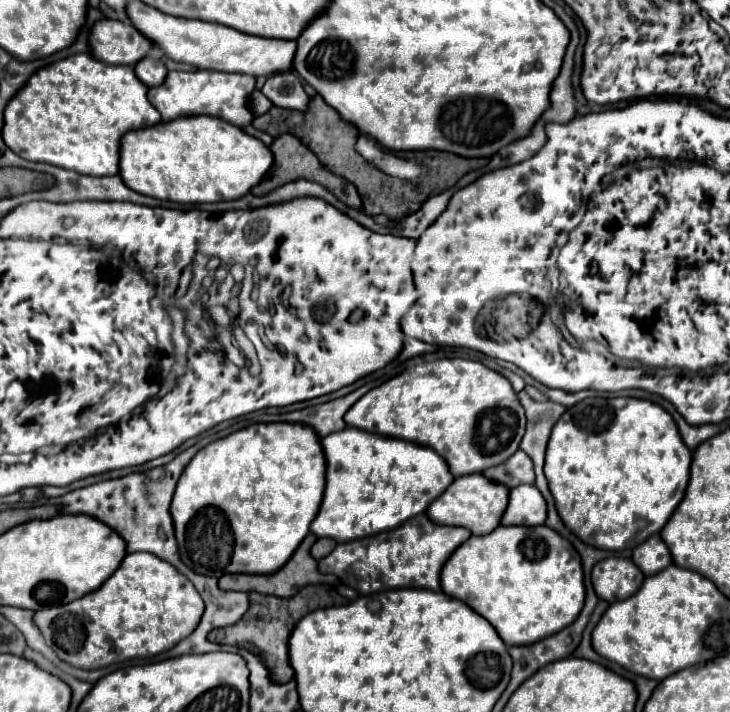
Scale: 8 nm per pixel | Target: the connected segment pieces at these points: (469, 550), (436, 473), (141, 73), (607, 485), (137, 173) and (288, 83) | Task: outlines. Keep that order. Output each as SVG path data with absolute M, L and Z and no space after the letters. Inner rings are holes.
M497 526L483 536L471 536L443 566L443 592L465 602L491 622L507 646L535 644L579 616L585 602L581 556L559 532L543 526Z
M347 428L325 436L321 446L327 458L327 488L311 532L315 536L331 536L337 542L397 528L411 516L425 512L453 482L447 462L435 450L401 438Z
M147 56L135 66L135 74L145 86L155 88L155 86L161 86L163 80L167 78L167 68L161 60L155 60L153 56Z
M585 398L557 420L545 456L545 476L559 516L585 544L603 550L635 548L647 536L661 532L689 482L691 450L681 440L673 416L659 404L641 398Z
M191 116L191 120L175 120L175 124L161 122L159 126L127 134L121 142L119 176L131 190L157 200L169 200L177 204L205 204L243 198L251 192L253 186L263 182L267 172L271 170L271 164L271 150L261 140L245 134L233 124L223 124L223 120L211 120L209 116Z
M291 72L273 74L271 78L267 78L261 92L275 106L281 106L281 108L287 108L287 110L305 112L307 106L309 106L309 96L305 94L299 78L295 74L291 74Z

